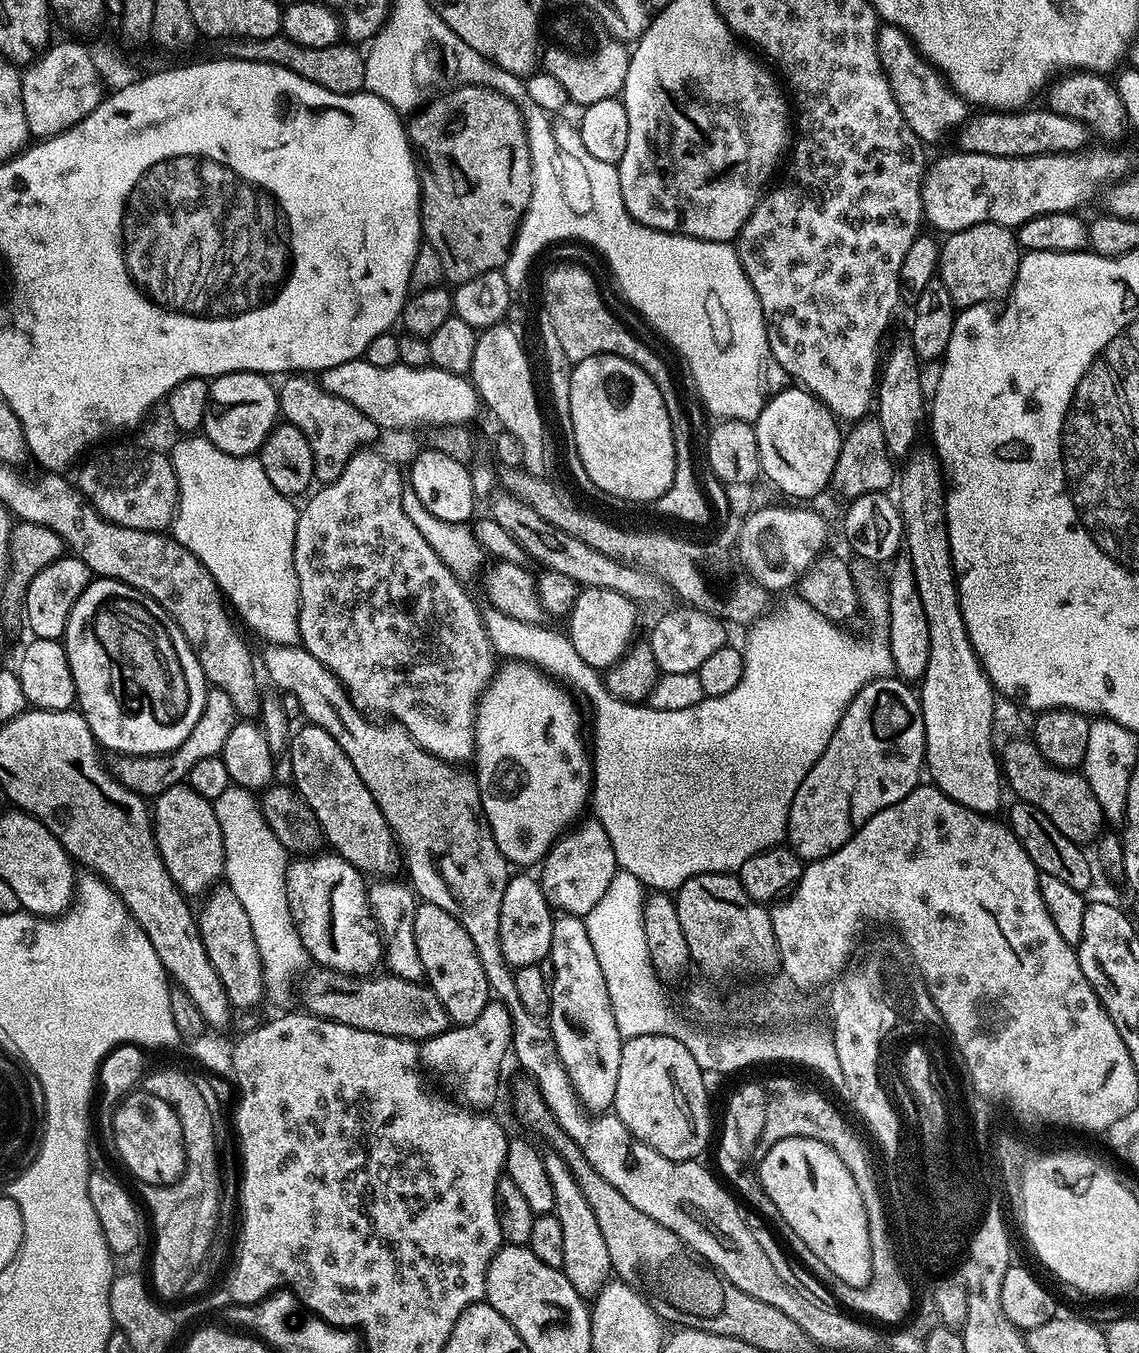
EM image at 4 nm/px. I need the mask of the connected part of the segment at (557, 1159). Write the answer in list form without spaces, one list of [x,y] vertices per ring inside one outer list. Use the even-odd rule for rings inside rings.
[[[554,1151],[545,1155],[544,1162],[546,1174],[550,1174],[550,1186],[554,1186],[552,1212],[562,1226],[562,1271],[580,1296],[594,1298],[613,1275],[610,1250],[606,1250],[594,1210],[590,1208],[590,1202],[586,1202],[586,1194],[582,1194],[582,1186],[578,1186],[567,1162]]]

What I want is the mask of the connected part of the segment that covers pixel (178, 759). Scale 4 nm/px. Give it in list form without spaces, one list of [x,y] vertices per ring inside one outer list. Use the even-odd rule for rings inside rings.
[[[209,687],[202,714],[198,722],[194,722],[194,730],[186,734],[186,742],[182,742],[182,746],[158,756],[117,755],[114,759],[116,761],[111,761],[110,764],[112,774],[139,796],[145,798],[161,796],[166,790],[170,790],[170,786],[185,783],[191,767],[197,762],[202,762],[202,758],[218,756],[222,746],[226,744],[226,737],[230,734],[232,725],[237,723],[237,720],[238,713],[230,694],[226,694],[226,690],[221,688]]]

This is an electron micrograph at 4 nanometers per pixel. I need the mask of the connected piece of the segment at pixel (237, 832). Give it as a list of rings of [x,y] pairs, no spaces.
[[[228,787],[219,798],[218,815],[226,822],[226,882],[238,894],[242,906],[246,906],[250,926],[254,926],[254,942],[258,942],[260,961],[264,963],[267,995],[280,1000],[287,994],[292,979],[305,971],[304,963],[310,960],[288,901],[290,853],[278,842],[274,830],[270,830],[257,797],[249,789]]]

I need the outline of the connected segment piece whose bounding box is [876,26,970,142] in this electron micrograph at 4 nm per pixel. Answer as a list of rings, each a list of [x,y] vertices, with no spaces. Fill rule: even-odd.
[[[881,27],[876,45],[880,51],[880,60],[884,64],[884,73],[887,74],[892,90],[896,93],[896,101],[902,110],[902,116],[920,135],[921,140],[931,142],[939,136],[946,135],[948,128],[956,130],[965,123],[970,108],[964,97],[952,89],[947,79],[916,49],[912,39],[902,29]]]

